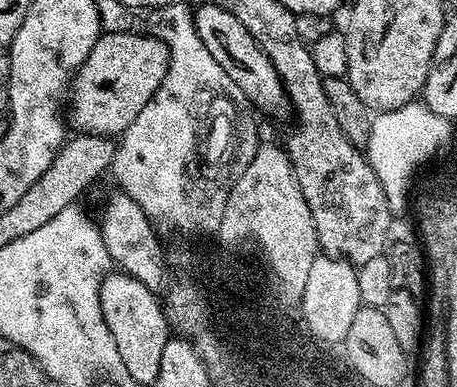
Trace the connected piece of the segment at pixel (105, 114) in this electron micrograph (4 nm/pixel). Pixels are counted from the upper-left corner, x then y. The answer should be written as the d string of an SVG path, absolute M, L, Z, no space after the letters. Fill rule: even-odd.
M115 32L102 33L101 37L91 48L87 60L78 68L71 79L71 98L73 94L73 107L67 110L67 118L74 131L82 134L104 134L106 136L120 136L135 119L137 113L146 107L147 102L155 95L156 89L167 76L169 64L169 49L163 40L154 38L152 33L135 34Z

